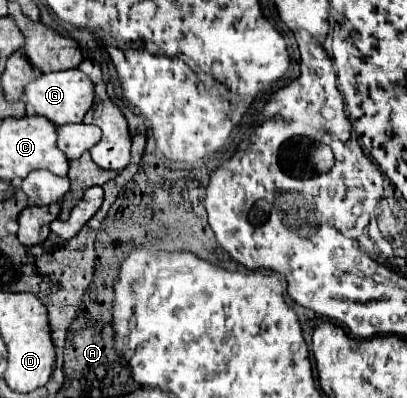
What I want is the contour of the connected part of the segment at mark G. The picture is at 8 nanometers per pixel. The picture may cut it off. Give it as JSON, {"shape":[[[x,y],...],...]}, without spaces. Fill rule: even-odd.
{"shape":[[[79,69],[45,73],[45,75],[33,79],[29,85],[25,85],[25,89],[23,89],[23,101],[25,101],[27,109],[29,109],[29,113],[41,115],[41,117],[49,119],[55,125],[81,123],[85,111],[89,111],[89,107],[93,103],[93,83]]]}

